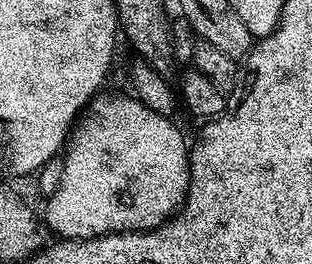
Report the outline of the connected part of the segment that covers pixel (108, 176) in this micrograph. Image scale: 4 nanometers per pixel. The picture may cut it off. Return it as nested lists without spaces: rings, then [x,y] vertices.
[[[126,95],[107,96],[104,100],[92,99],[85,115],[74,125],[73,131],[70,133],[69,143],[66,145],[65,155],[62,157],[61,182],[57,186],[57,190],[46,197],[47,220],[45,216],[45,224],[50,231],[52,228],[56,232],[56,237],[64,240],[92,240],[98,236],[109,236],[112,232],[148,232],[151,228],[160,228],[165,221],[170,220],[183,207],[183,199],[187,197],[187,187],[191,181],[189,140],[183,137],[183,132],[174,124],[174,119],[149,110],[149,106],[145,106],[141,101],[135,99],[134,95]]]

